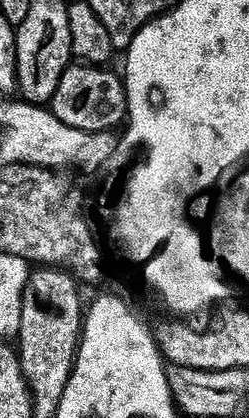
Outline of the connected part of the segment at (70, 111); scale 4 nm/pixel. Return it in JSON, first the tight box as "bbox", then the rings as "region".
{"bbox":[48,63,128,133],"region":[[[71,63],[56,87],[56,95],[48,102],[56,119],[76,131],[110,133],[128,117],[126,87],[121,76],[109,73],[110,69],[87,63]]]}

